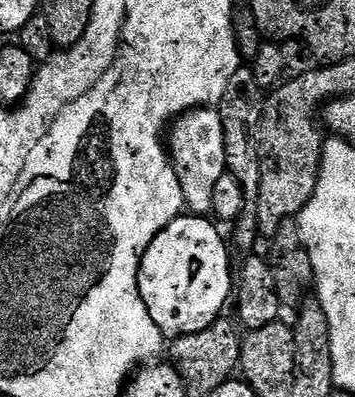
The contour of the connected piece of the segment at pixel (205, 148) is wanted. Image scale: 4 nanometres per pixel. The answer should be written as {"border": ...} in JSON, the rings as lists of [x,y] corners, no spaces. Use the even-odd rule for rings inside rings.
{"border":[[[217,108],[192,109],[177,118],[168,129],[168,152],[170,162],[180,179],[185,208],[194,215],[209,214],[214,208],[216,183],[220,183],[220,179],[227,172],[224,123]]]}

